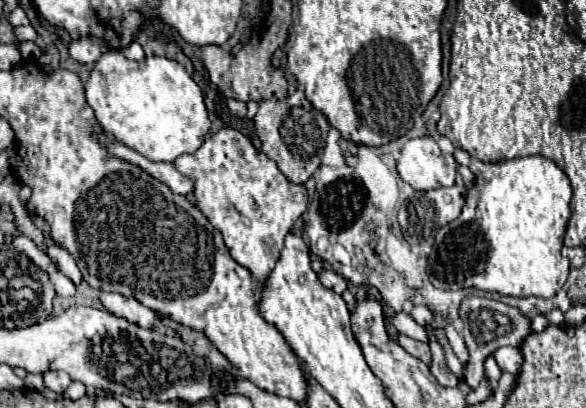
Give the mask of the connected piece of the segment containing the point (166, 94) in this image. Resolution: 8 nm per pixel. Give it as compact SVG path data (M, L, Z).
M122 51L104 53L96 61L86 83L86 101L92 105L94 115L106 133L114 135L116 141L126 143L126 147L138 151L150 161L174 161L184 153L194 153L210 131L210 119L200 87L180 63L166 57L146 57L140 63L126 59Z

